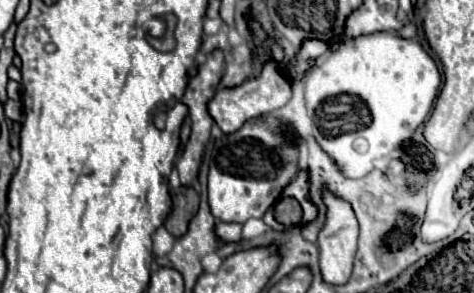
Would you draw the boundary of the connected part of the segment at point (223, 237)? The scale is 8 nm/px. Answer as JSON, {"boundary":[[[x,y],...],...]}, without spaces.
{"boundary":[[[216,221],[214,233],[216,233],[216,237],[218,237],[220,241],[224,241],[224,243],[238,243],[238,241],[242,239],[242,225]]]}

